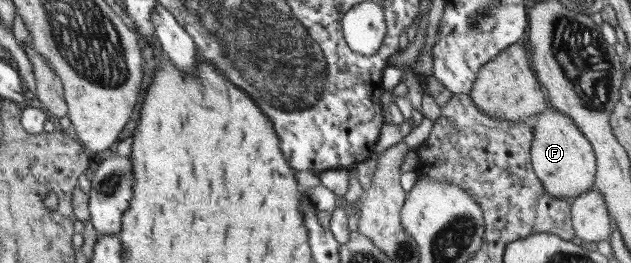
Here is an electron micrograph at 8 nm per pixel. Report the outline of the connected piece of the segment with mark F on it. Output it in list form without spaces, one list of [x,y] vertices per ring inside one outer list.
[[[550,105],[531,117],[530,122],[533,130],[529,145],[531,166],[549,196],[572,200],[588,191],[595,176],[595,155],[576,124],[565,113]]]

